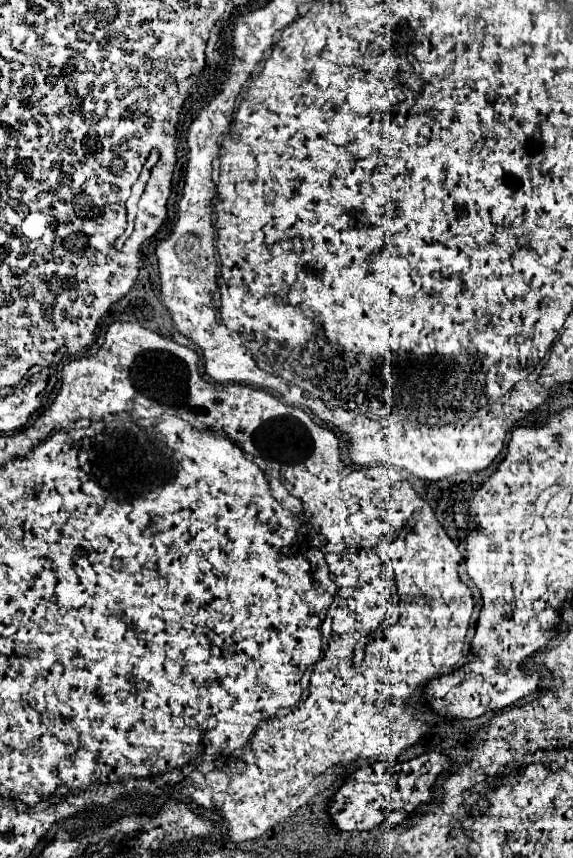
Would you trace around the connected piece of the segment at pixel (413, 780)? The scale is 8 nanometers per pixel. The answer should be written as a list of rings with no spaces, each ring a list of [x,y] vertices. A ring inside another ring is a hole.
[[[424,753],[416,759],[396,765],[378,761],[374,765],[362,767],[352,775],[348,775],[342,787],[334,793],[328,805],[328,815],[334,827],[340,831],[370,831],[372,827],[378,827],[380,821],[384,821],[386,811],[394,811],[394,809],[414,811],[418,805],[430,801],[432,785],[436,777],[448,767],[450,767],[450,759],[438,753]]]

